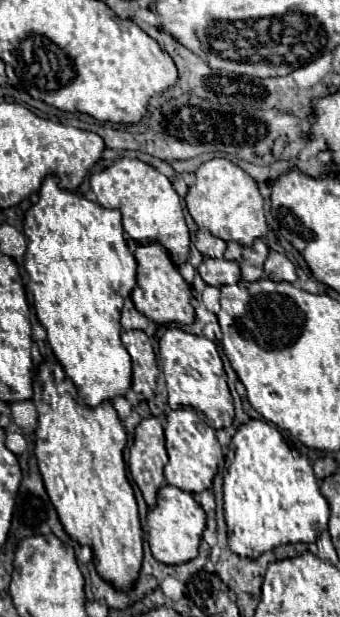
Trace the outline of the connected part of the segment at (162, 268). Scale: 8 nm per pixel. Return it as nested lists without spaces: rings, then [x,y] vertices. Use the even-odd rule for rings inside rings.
[[[153,242],[153,244],[137,246],[135,260],[137,260],[137,286],[131,292],[131,300],[135,308],[157,324],[169,324],[169,322],[191,324],[195,320],[195,310],[191,304],[193,298],[191,286],[179,274],[177,266],[169,258],[169,252],[161,244]]]

